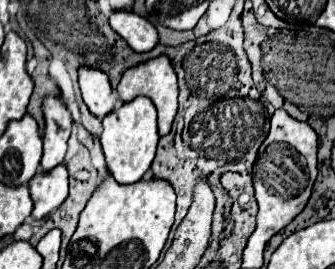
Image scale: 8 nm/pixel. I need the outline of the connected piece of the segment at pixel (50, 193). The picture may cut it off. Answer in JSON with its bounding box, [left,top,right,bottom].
[30,164,68,220]

